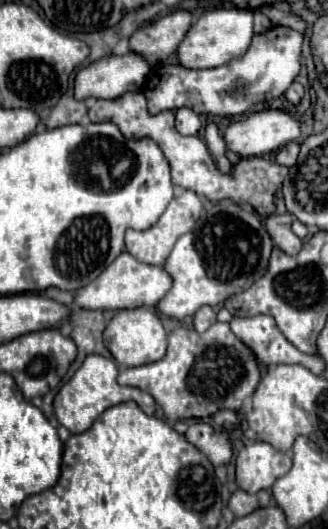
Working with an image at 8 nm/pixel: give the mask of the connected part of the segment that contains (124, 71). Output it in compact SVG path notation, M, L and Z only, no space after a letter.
M128 52L124 56L104 56L96 62L92 62L90 66L82 68L76 74L76 82L74 82L74 96L78 100L86 100L90 96L94 98L118 98L124 92L132 92L132 90L142 90L146 76L150 74L150 64L144 56L136 54L136 52Z

